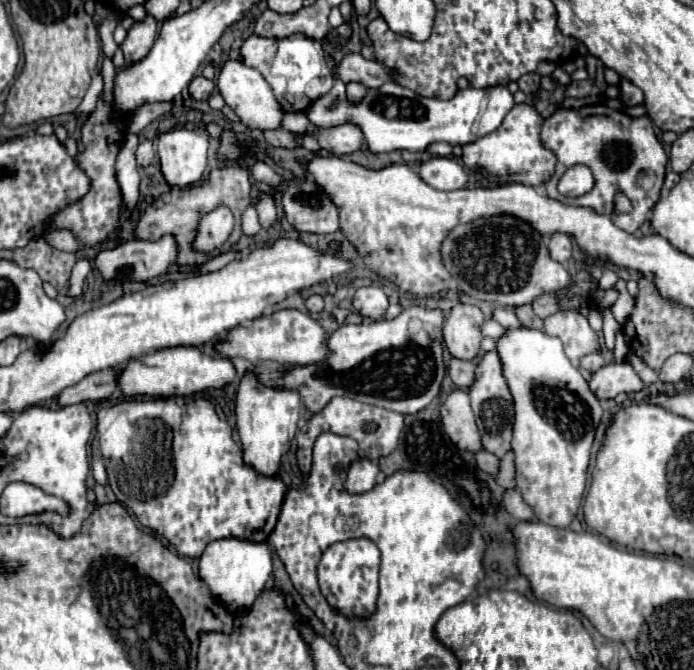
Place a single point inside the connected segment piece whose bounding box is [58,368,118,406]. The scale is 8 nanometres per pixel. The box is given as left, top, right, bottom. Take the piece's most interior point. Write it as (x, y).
(97, 386)

